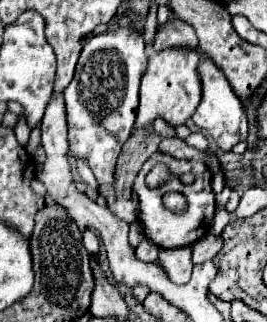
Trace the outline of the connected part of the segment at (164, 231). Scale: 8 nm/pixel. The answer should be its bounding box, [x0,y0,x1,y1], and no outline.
[133,152,215,248]

